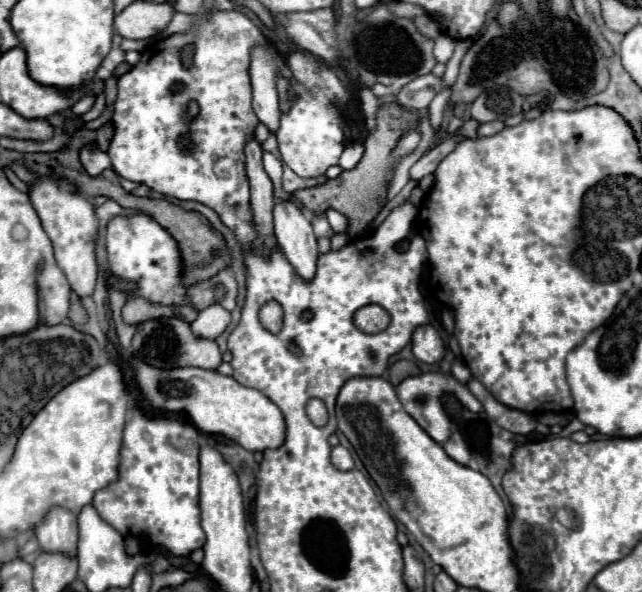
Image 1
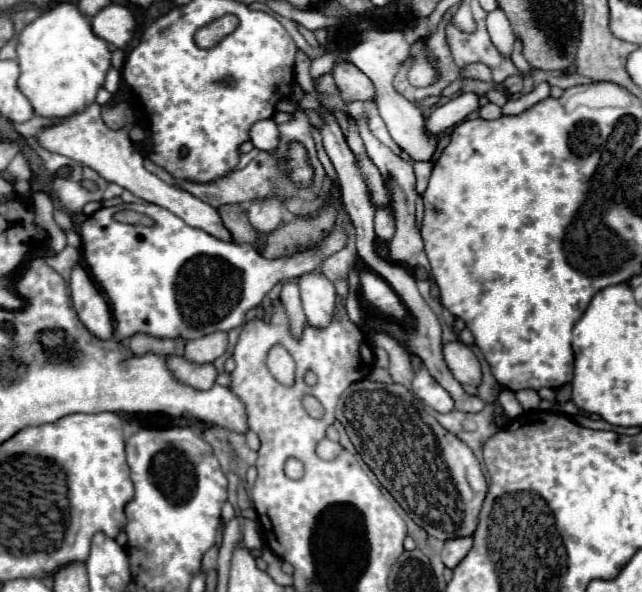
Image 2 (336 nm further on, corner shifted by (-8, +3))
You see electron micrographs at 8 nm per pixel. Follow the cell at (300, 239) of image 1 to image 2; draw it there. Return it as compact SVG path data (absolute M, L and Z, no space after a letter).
M312 271L298 279L298 287L308 323L314 327L326 327L336 309L334 283L322 271Z

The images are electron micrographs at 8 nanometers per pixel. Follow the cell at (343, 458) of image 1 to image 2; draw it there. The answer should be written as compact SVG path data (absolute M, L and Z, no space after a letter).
M322 439L316 447L316 453L322 459L336 459L342 453L342 445L336 441L330 441L330 439Z

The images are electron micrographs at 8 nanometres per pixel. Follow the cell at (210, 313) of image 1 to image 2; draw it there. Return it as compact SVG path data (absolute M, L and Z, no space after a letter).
M210 333L206 337L188 341L184 357L194 363L212 363L216 357L220 357L226 351L226 347L228 347L226 333Z

